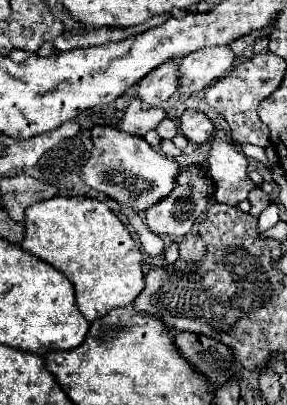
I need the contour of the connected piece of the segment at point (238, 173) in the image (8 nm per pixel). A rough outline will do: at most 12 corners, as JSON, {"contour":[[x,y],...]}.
{"contour":[[213,136],[207,162],[215,182],[213,198],[231,206],[253,186],[247,158],[227,142]]}

